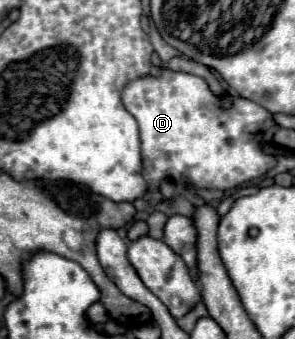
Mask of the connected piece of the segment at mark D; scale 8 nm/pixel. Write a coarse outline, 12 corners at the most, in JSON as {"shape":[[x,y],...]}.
{"shape":[[199,76],[133,80],[151,188],[229,190],[267,174],[273,116]]}

